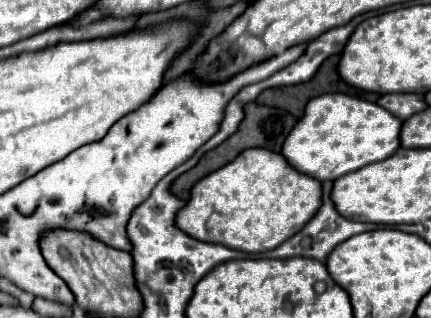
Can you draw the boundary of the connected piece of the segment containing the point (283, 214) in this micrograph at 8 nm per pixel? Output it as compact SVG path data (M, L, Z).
M246 149L234 161L202 177L202 181L192 187L188 203L176 215L176 225L180 231L192 235L192 239L204 243L218 243L246 253L264 253L284 243L288 237L298 233L306 221L310 221L316 209L320 209L320 195L320 181L290 167L280 153L268 149Z

